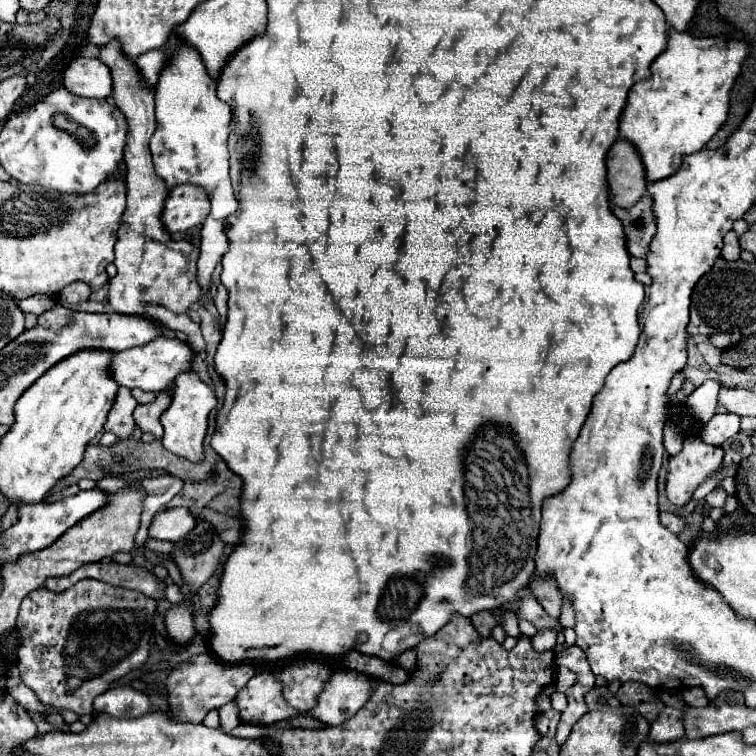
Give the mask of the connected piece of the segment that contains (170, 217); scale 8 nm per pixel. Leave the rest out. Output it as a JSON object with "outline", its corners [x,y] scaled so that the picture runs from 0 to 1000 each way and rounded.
{"outline":[[[234,245],[218,266],[216,295],[224,308],[261,300],[276,282],[276,261],[263,245]]]}

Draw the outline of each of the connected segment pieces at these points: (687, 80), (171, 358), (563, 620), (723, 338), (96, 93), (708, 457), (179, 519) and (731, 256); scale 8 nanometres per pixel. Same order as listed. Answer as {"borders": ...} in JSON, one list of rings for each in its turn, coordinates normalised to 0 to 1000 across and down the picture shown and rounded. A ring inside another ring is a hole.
{"borders":[[[[893,38],[882,41],[880,67],[861,83],[861,102],[840,110],[832,118],[829,139],[819,155],[819,181],[829,184],[843,200],[848,218],[853,224],[853,239],[866,242],[880,234],[888,234],[906,205],[927,200],[935,187],[948,176],[948,171],[962,157],[964,147],[964,120],[972,102],[980,94],[980,83],[988,75],[985,54],[959,54],[948,49],[914,49]]],[[[210,443],[189,459],[173,459],[152,467],[149,478],[144,480],[144,493],[157,509],[165,509],[171,515],[184,512],[189,517],[224,517],[237,493],[253,491],[250,475],[253,459],[247,454],[237,451],[229,443]]],[[[747,795],[747,798],[745,798],[739,824],[742,824],[745,829],[758,829],[758,827],[761,827],[761,808],[758,808],[758,803],[755,803],[755,798],[753,798],[753,795]]],[[[948,440],[948,443],[943,443],[943,446],[940,446],[940,451],[943,451],[951,462],[970,459],[970,456],[975,456],[975,454],[978,454],[978,448],[980,448],[980,443],[978,443],[978,440]]],[[[102,75],[83,94],[83,115],[104,128],[139,131],[149,120],[147,94],[126,75]]],[[[906,578],[903,597],[885,607],[882,660],[896,671],[909,668],[917,649],[954,620],[954,610],[954,591],[935,589],[925,578]]],[[[242,671],[216,673],[213,679],[205,679],[197,694],[197,710],[229,718],[237,716],[237,710],[245,710],[258,697],[258,692],[261,687]]],[[[964,306],[959,311],[959,324],[956,324],[956,332],[954,332],[954,340],[959,345],[975,345],[978,343],[978,335],[980,335],[980,327],[978,327],[978,313],[972,306]]]]}

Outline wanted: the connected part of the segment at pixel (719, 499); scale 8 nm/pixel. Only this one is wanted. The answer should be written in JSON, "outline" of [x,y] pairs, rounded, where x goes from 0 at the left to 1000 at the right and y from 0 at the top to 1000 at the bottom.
{"outline":[[[948,644],[946,649],[940,649],[940,652],[933,657],[933,663],[935,663],[938,671],[959,671],[959,660],[962,660],[962,652],[959,652],[954,644]]]}

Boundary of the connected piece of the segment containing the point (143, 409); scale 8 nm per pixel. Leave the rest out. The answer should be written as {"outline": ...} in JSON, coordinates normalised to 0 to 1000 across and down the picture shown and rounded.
{"outline":[[[210,520],[202,533],[194,536],[181,536],[179,541],[179,560],[187,565],[187,570],[202,573],[205,578],[216,575],[216,565],[210,562],[210,552],[216,541],[221,541],[226,522],[224,520]]]}

